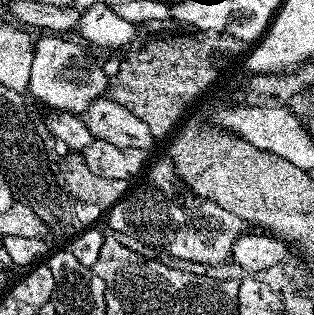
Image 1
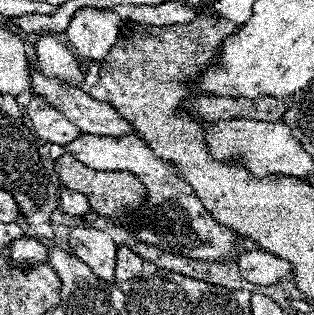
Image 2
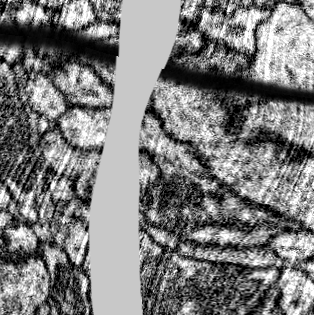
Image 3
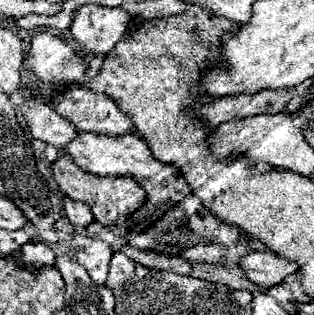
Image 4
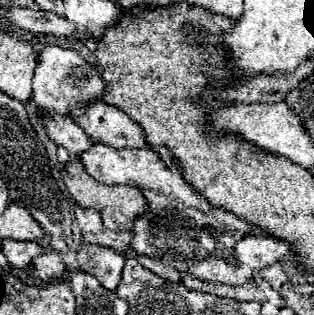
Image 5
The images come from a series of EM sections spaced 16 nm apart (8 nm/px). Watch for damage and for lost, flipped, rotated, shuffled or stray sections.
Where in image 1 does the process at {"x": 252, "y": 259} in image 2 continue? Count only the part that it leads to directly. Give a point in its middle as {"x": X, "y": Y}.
{"x": 259, "y": 252}

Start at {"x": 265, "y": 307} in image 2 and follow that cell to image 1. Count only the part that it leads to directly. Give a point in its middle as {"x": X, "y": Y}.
{"x": 258, "y": 309}

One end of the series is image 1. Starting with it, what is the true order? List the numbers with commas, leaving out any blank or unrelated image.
1, 5, 3, 4, 2

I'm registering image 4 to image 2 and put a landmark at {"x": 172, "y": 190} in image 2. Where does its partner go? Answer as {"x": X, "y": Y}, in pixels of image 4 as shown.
{"x": 170, "y": 192}

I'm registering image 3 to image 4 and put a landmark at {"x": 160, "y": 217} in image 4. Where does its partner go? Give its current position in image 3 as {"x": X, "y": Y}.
{"x": 176, "y": 194}

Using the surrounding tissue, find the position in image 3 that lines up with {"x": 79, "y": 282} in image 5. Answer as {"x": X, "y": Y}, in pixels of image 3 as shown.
{"x": 53, "y": 257}

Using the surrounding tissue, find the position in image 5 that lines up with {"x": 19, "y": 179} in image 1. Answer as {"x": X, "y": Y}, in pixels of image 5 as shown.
{"x": 18, "y": 183}

